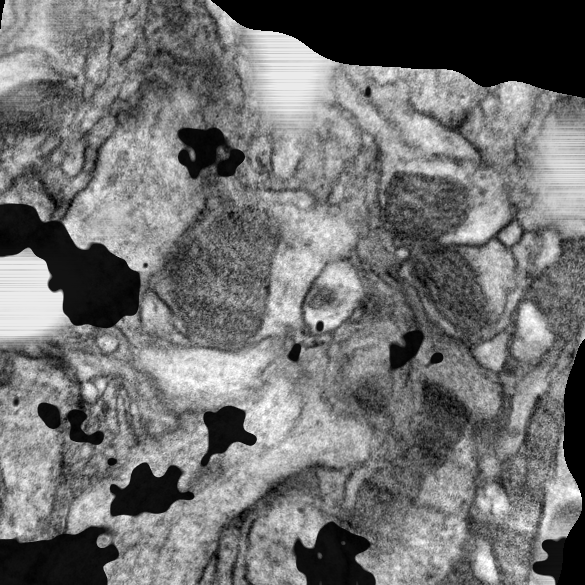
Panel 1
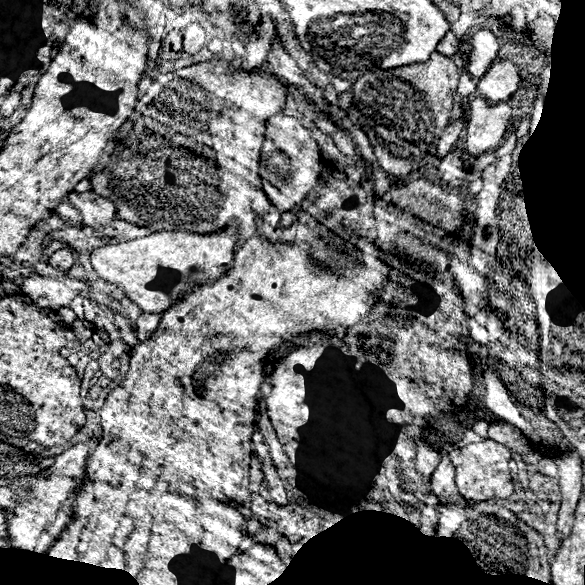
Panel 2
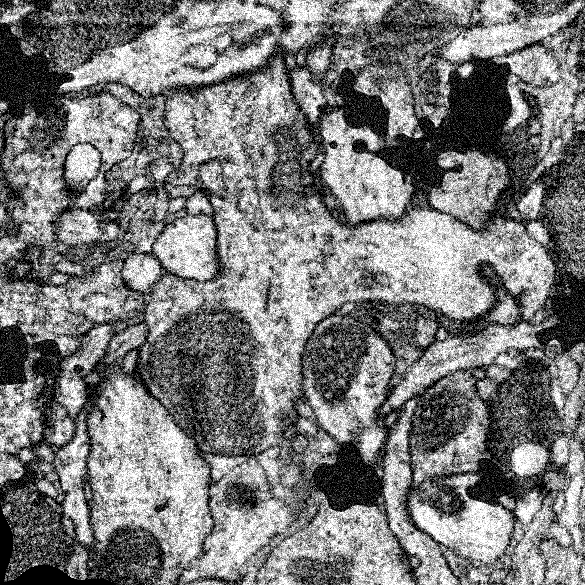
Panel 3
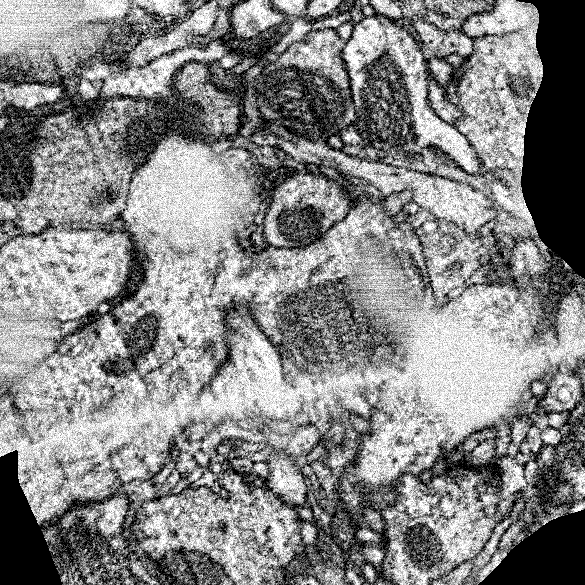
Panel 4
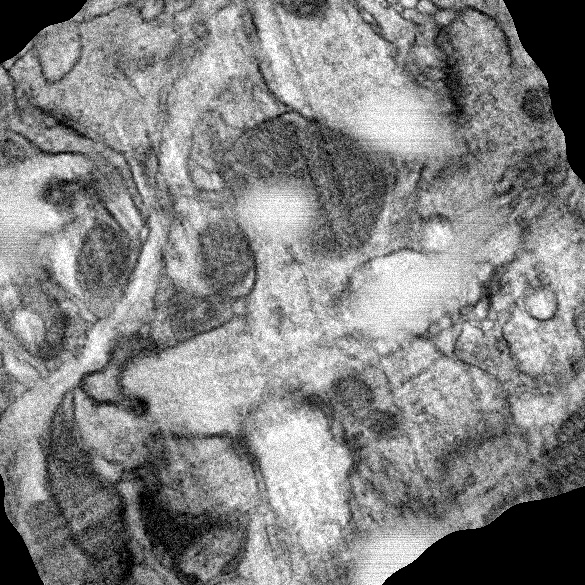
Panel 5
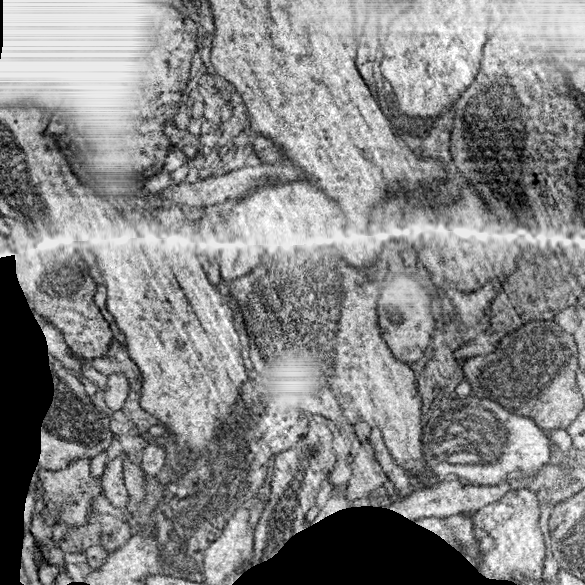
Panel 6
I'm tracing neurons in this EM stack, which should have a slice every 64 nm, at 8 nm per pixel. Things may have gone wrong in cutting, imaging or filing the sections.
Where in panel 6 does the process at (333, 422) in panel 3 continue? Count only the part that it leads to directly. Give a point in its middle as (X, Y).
(407, 324)

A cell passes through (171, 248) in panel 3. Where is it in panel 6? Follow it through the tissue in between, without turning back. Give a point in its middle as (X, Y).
(299, 221)

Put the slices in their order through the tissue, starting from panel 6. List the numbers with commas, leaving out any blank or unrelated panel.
6, 1, 2, 4, 5, 3

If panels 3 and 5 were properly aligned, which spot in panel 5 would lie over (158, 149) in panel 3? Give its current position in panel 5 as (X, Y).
(481, 348)

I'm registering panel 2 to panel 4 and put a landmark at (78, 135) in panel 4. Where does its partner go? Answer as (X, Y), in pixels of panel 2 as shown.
(440, 352)

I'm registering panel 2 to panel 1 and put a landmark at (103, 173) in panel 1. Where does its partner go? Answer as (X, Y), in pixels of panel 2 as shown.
(41, 103)

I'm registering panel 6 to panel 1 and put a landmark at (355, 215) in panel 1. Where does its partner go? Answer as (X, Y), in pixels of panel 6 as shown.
(403, 415)

